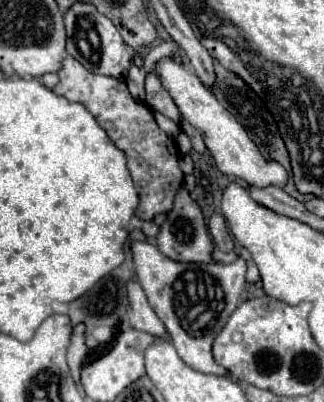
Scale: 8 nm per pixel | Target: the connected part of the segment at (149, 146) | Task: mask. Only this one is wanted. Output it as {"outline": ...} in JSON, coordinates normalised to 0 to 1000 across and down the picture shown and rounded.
{"outline":[[[222,139],[198,144],[179,189],[185,204],[167,214],[167,229],[210,244],[216,254],[259,259],[290,284],[302,308],[327,323],[340,348],[389,383],[395,423],[432,488],[420,537],[432,547],[469,547],[494,527],[525,527],[537,483],[562,463],[562,423],[549,408],[556,383],[537,348],[488,318],[469,274],[401,239],[389,204],[333,189],[296,189]]]}

